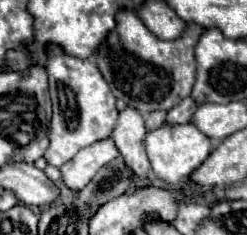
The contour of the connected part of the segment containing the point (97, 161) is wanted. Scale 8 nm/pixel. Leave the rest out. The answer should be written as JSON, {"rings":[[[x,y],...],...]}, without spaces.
{"rings":[[[112,138],[98,140],[86,148],[82,148],[70,162],[66,162],[60,168],[62,180],[66,182],[68,188],[82,190],[102,166],[106,166],[108,162],[112,162],[118,156],[120,156],[120,152]]]}

